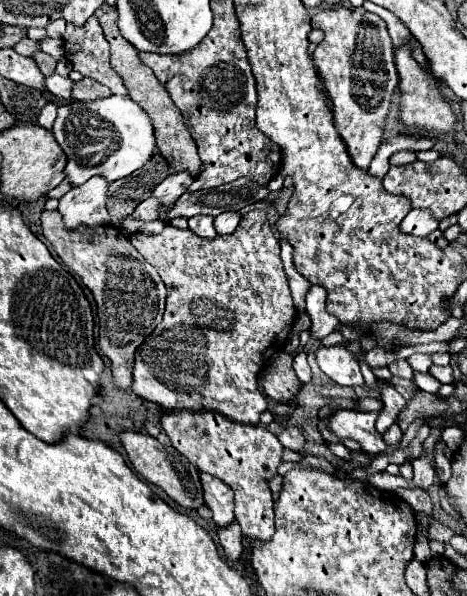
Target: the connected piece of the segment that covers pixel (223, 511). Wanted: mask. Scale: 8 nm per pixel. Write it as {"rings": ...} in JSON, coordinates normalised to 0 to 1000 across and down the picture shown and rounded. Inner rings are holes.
{"rings":[[[428,792],[433,819],[437,819],[437,839],[441,849],[458,862],[458,876],[480,886],[501,876],[501,829],[497,819],[484,815],[475,805]]]}

